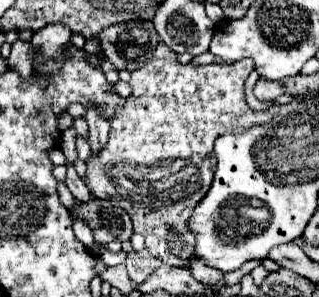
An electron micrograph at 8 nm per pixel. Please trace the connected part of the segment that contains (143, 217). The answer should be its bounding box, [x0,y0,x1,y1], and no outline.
[85,42,281,266]

